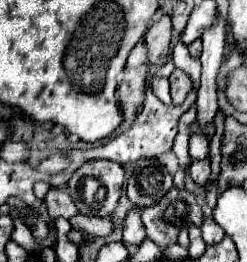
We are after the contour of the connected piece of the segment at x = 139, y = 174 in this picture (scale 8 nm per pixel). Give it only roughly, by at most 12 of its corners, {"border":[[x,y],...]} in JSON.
{"border":[[156,159],[134,165],[128,199],[144,209],[160,201],[172,175]]}

